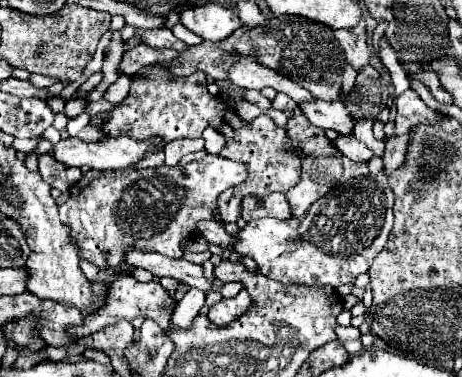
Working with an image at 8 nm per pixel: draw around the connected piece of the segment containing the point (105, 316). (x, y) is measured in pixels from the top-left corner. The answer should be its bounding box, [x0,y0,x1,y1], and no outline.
[73,275,173,337]

